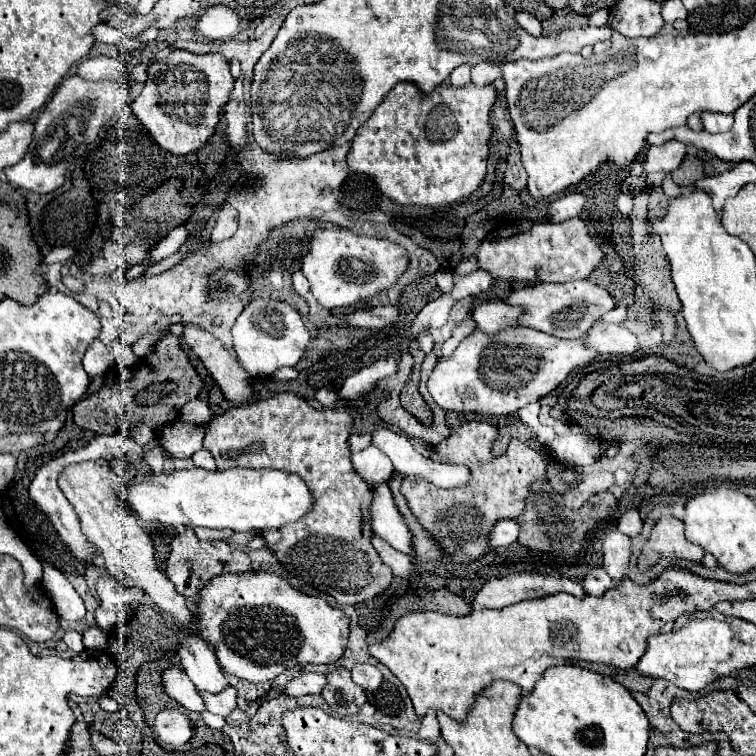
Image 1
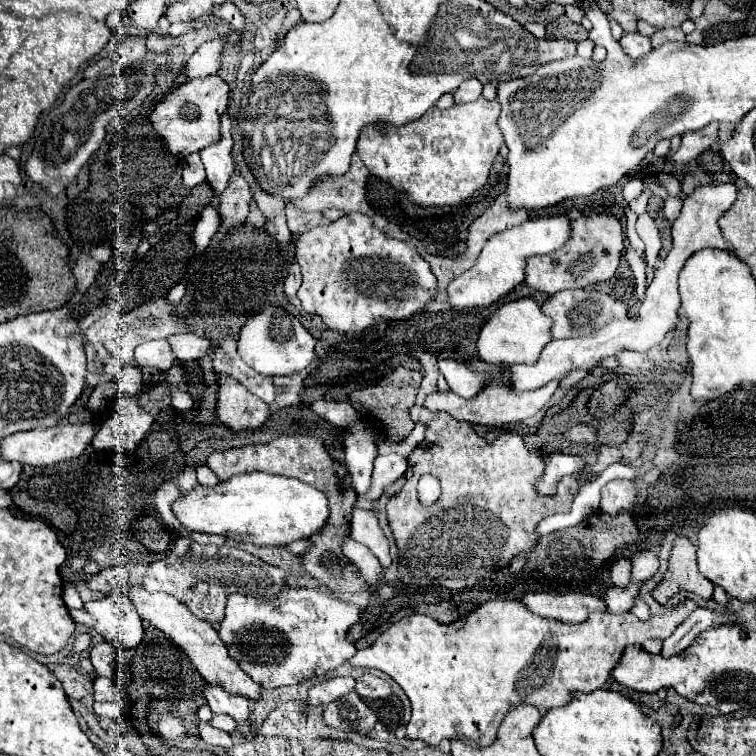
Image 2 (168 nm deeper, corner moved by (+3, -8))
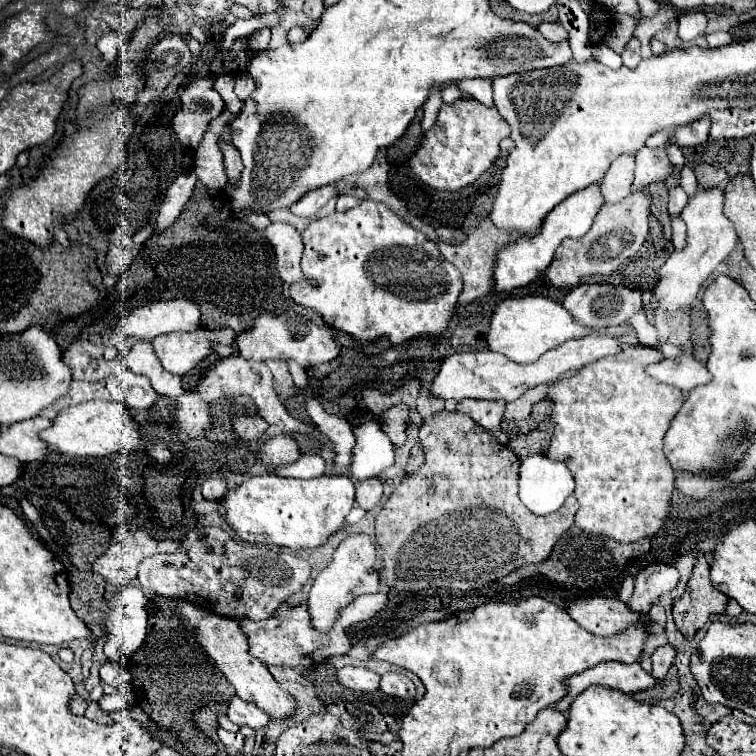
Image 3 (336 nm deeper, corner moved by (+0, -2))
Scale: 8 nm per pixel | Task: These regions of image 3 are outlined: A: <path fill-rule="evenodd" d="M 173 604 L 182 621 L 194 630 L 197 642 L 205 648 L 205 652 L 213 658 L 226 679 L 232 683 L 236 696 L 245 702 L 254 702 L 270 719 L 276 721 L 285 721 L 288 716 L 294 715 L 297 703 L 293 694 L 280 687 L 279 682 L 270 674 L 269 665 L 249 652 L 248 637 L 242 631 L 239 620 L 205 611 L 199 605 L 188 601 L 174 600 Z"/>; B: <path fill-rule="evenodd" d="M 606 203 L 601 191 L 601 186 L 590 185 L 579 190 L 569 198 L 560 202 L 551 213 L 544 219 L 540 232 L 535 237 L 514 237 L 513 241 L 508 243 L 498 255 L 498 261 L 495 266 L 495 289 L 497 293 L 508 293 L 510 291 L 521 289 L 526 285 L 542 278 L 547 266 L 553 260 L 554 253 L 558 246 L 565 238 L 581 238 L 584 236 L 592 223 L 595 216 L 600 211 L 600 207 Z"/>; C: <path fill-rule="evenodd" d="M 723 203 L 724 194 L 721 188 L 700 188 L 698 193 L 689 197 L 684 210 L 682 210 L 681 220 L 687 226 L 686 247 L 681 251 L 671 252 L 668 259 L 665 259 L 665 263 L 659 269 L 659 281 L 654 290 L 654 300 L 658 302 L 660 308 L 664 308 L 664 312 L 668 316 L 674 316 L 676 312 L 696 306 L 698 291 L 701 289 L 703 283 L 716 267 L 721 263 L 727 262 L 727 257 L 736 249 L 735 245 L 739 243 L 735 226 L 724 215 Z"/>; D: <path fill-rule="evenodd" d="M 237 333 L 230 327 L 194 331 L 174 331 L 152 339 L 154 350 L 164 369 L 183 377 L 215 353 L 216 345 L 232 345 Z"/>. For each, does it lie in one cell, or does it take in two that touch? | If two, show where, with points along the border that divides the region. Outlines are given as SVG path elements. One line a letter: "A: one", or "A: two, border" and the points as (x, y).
A: one
B: one
C: one
D: one

